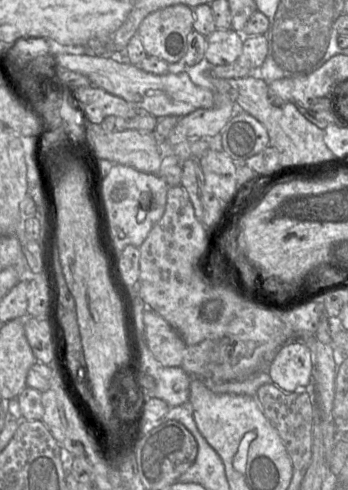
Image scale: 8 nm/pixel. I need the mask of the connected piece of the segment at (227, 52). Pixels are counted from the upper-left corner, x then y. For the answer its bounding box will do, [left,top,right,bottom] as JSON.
[204,29,244,66]

